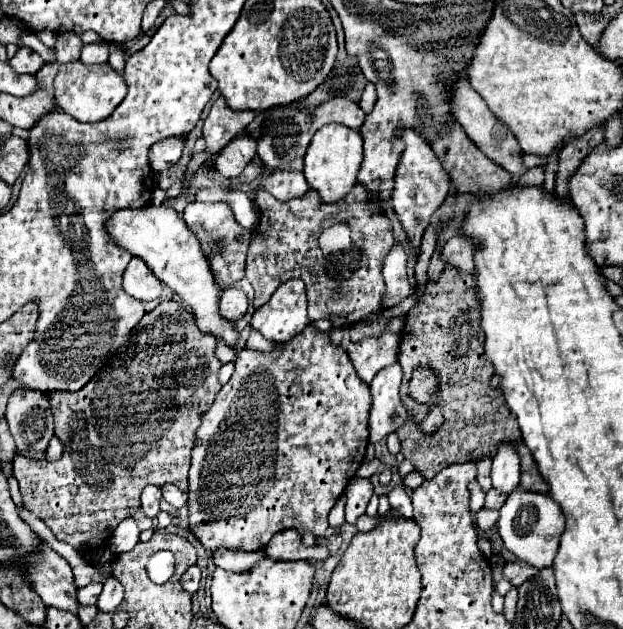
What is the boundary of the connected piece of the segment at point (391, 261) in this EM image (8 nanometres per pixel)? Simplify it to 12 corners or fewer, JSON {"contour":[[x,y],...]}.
{"contour":[[401,243],[383,259],[387,295],[393,307],[413,293],[407,253]]}

